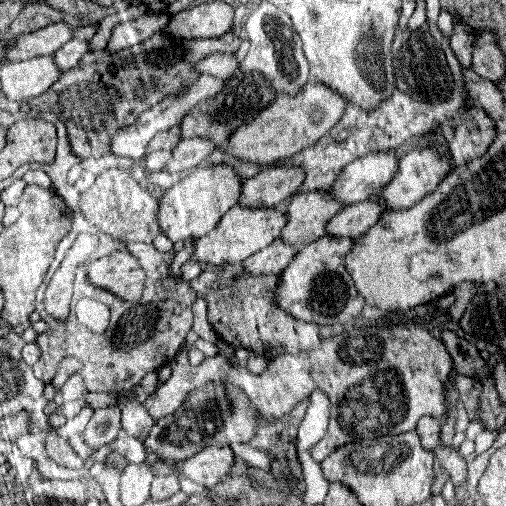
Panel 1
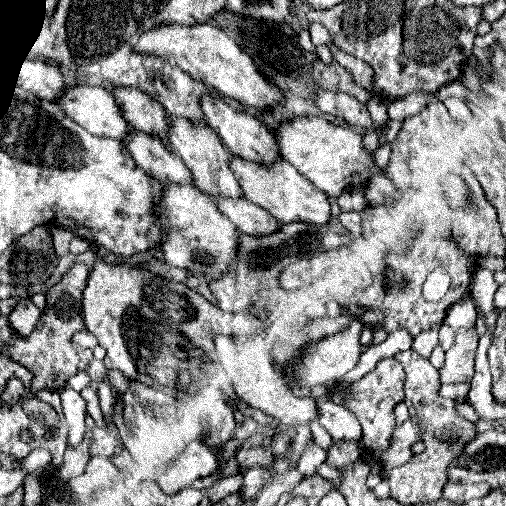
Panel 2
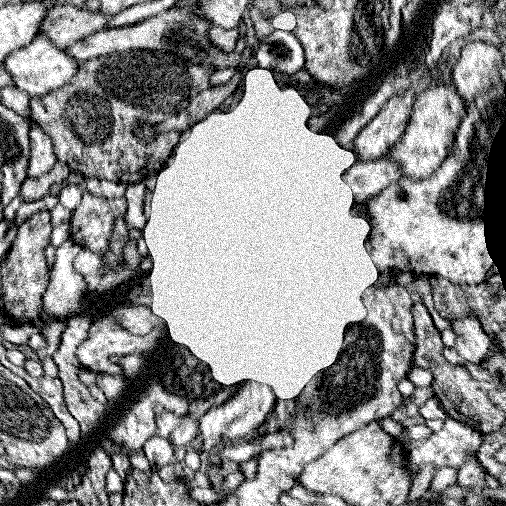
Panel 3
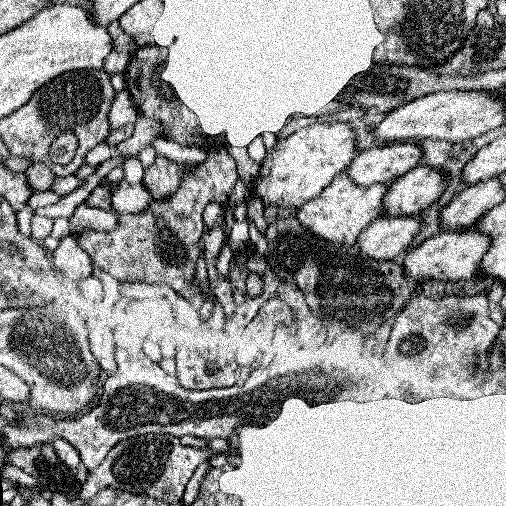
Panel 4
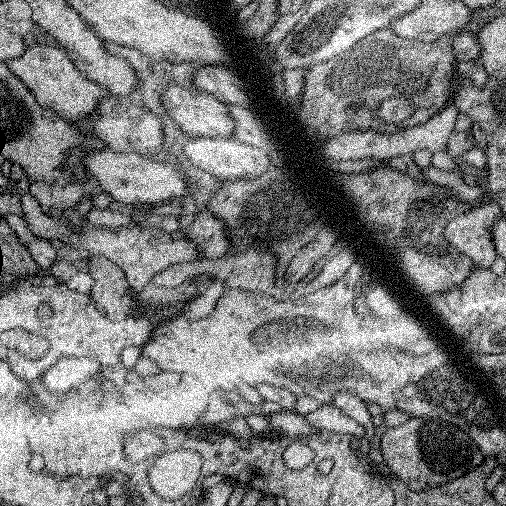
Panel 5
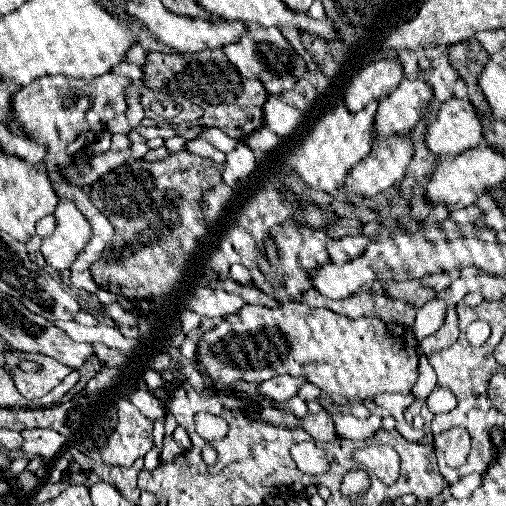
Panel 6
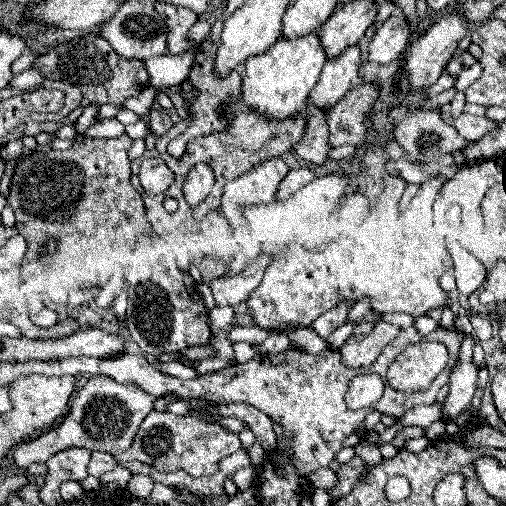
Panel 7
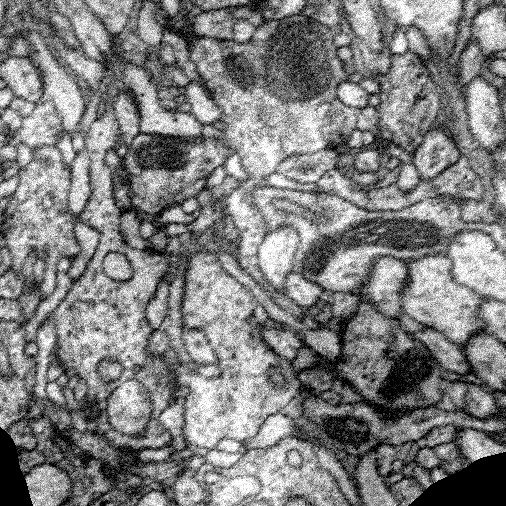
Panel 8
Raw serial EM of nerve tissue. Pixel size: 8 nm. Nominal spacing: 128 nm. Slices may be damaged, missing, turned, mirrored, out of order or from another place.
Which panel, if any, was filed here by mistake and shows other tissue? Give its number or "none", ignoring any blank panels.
none

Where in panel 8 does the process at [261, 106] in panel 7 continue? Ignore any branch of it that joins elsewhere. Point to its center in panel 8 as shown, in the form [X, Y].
[432, 298]

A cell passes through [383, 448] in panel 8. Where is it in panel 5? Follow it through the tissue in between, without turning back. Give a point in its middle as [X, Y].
[39, 248]

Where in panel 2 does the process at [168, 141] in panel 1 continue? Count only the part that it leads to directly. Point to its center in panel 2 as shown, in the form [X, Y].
[361, 74]

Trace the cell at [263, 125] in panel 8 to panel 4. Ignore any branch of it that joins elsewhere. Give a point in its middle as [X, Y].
[169, 258]

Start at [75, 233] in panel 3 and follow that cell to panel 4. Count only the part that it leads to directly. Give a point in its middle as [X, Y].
[166, 177]

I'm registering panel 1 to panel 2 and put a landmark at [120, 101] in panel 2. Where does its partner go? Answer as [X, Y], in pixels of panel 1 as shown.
[407, 154]

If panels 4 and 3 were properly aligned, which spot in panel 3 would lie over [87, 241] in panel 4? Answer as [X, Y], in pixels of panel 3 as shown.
[16, 300]

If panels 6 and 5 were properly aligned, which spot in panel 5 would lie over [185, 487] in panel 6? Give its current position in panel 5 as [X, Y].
[339, 504]

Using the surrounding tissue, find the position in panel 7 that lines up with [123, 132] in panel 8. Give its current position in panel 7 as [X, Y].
[131, 355]

